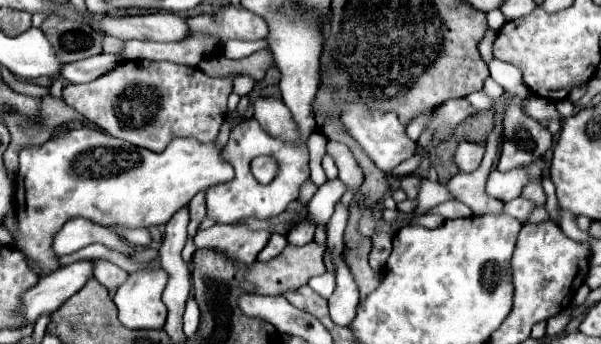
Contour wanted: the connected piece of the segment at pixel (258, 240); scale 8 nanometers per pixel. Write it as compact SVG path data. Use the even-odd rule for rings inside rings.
M215 224L209 230L197 232L195 246L221 252L237 264L251 266L257 262L257 254L263 250L269 236L269 232L253 232L245 226Z

